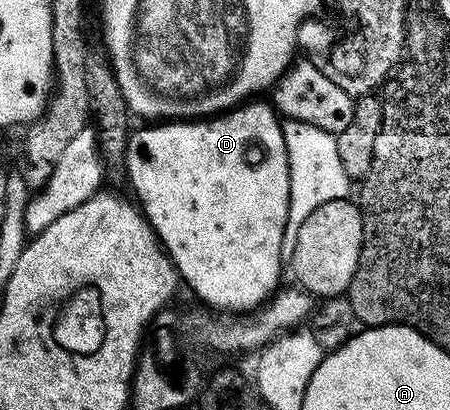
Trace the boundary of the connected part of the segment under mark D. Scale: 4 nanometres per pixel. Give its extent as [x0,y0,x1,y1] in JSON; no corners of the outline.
[125,101,291,313]

